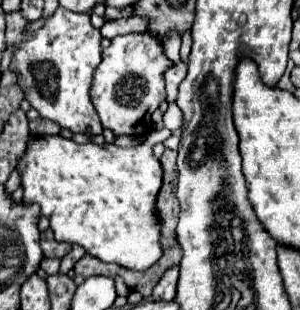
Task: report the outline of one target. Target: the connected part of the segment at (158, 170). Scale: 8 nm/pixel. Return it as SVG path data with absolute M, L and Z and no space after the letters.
M167 128L150 132L138 147L118 147L118 145L78 145L72 139L56 137L30 137L26 155L20 159L18 169L22 173L24 203L38 203L42 215L48 217L50 229L56 241L74 243L86 249L104 263L116 263L126 269L146 271L162 257L160 245L160 217L156 215L156 195L162 187L162 167L152 155L152 145L164 142L172 135Z

